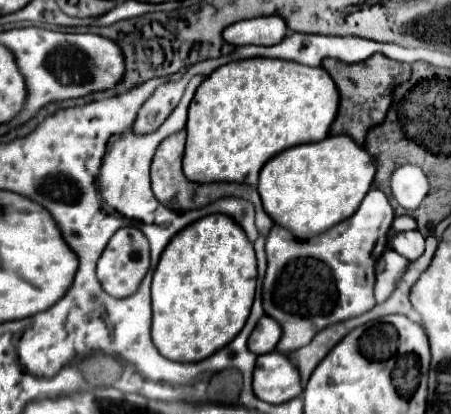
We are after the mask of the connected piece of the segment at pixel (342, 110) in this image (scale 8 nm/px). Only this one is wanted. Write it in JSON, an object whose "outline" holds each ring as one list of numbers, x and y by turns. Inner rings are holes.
{"outline":[[375,55,361,63,341,63,337,59,325,59,323,69,331,75,339,91,339,111,329,127,329,135,351,135,361,147,365,145,367,131,385,121,393,89,411,77,411,65,393,61,385,55]]}

